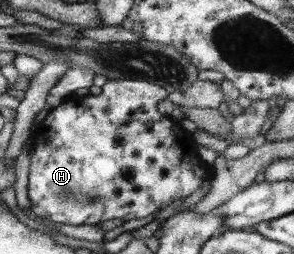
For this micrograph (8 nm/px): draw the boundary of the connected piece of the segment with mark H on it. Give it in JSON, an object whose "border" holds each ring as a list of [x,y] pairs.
{"border":[[[130,78],[107,80],[101,88],[102,93],[99,95],[83,92],[67,98],[58,106],[52,108],[46,115],[45,121],[38,123],[37,129],[32,133],[30,140],[33,152],[29,161],[27,192],[31,210],[41,218],[57,223],[67,223],[67,225],[97,225],[103,223],[103,221],[109,221],[109,219],[123,219],[125,222],[130,219],[141,219],[141,217],[147,217],[147,215],[157,211],[161,206],[167,207],[178,199],[185,199],[210,178],[211,167],[198,157],[198,145],[193,135],[186,132],[178,121],[172,117],[165,117],[157,110],[159,101],[168,97],[167,90],[150,81]]]}

